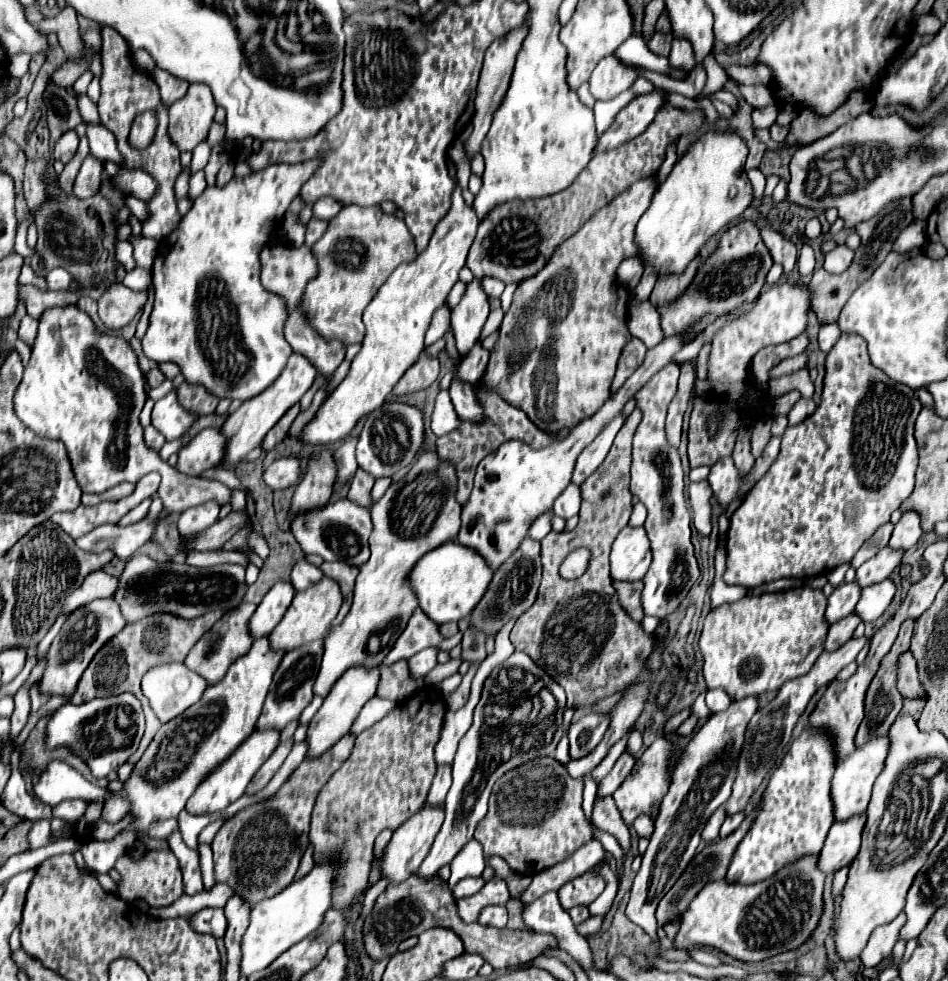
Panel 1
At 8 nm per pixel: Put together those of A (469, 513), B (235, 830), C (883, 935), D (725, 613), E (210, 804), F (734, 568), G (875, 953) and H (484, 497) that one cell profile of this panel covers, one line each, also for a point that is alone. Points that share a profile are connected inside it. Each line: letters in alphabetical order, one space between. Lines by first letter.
A H
B
C G
D
E
F

